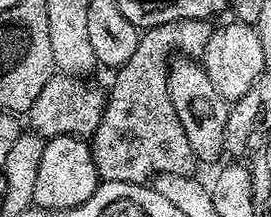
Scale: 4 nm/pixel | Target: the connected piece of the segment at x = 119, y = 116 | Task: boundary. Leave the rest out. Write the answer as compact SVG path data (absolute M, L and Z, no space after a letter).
M177 20L145 29L139 35L136 54L113 73L114 85L108 88L106 109L88 144L103 181L146 184L155 176L188 176L195 171L196 161L192 146L188 146L188 134L184 134L184 126L180 126L180 118L176 118L170 101L168 61L170 52L201 57L211 31L210 20Z

